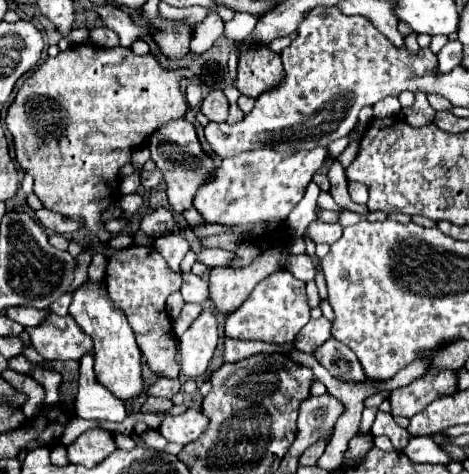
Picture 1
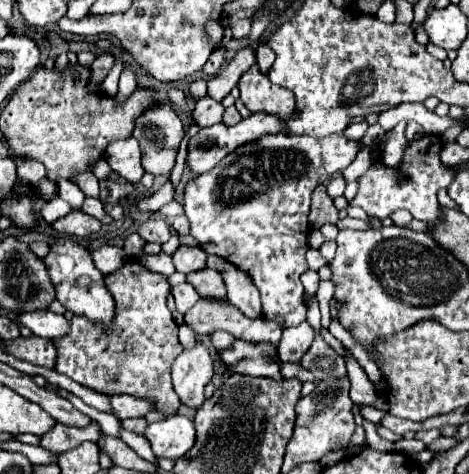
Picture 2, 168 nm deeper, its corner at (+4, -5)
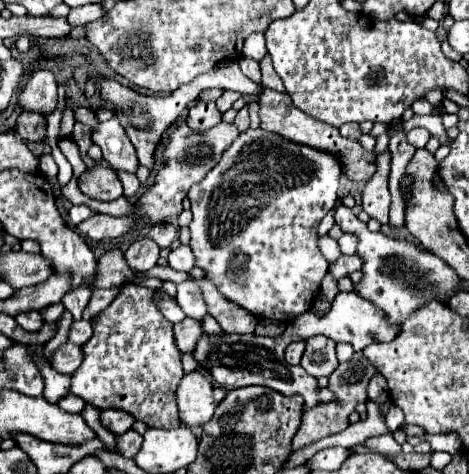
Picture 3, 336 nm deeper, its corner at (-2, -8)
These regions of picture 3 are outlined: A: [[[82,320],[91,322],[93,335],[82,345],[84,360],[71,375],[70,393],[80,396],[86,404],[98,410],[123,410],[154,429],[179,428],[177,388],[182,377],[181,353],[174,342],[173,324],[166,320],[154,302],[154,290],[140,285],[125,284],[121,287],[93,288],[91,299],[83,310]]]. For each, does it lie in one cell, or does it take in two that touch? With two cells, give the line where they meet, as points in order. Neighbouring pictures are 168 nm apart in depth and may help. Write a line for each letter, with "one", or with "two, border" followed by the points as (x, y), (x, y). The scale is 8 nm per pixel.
A: two, border (121, 287), (110, 303), (91, 321)

